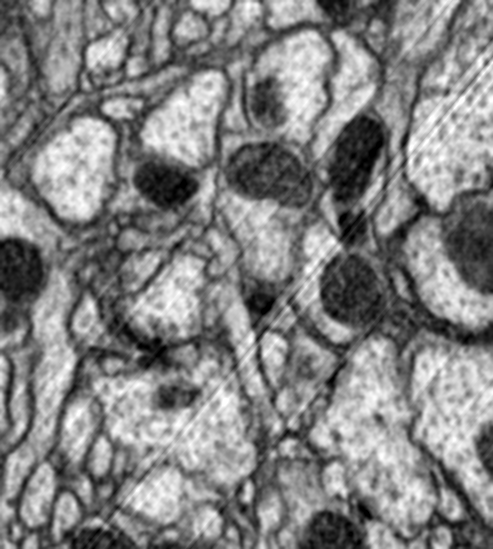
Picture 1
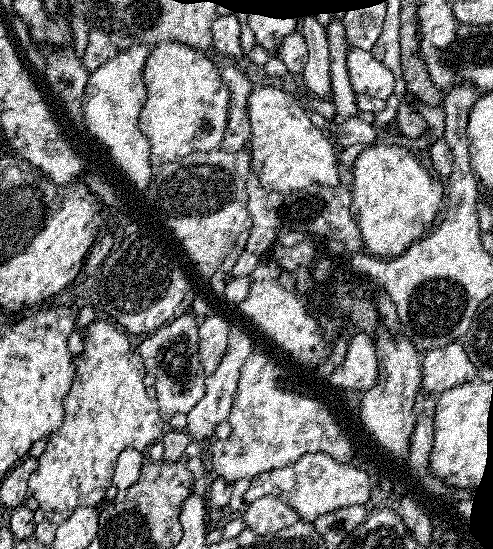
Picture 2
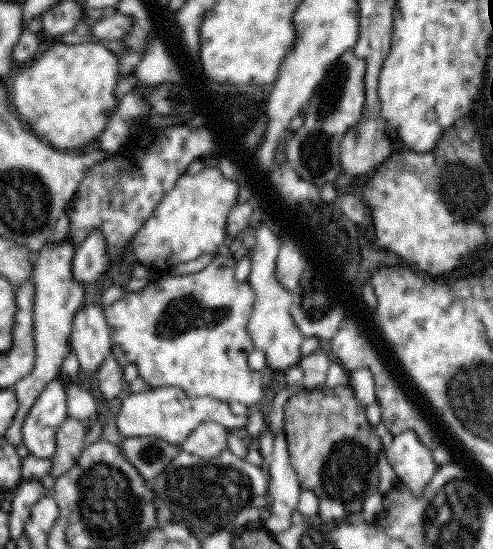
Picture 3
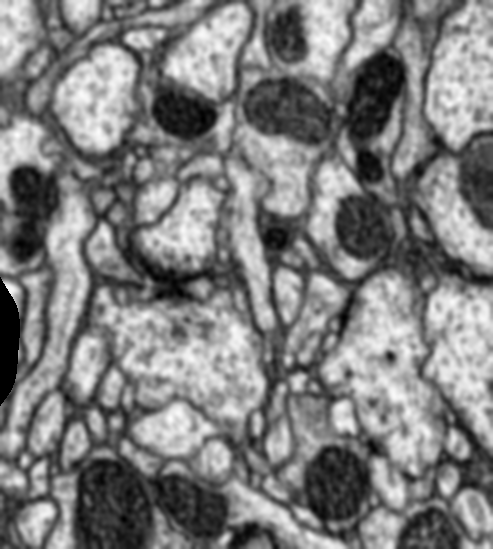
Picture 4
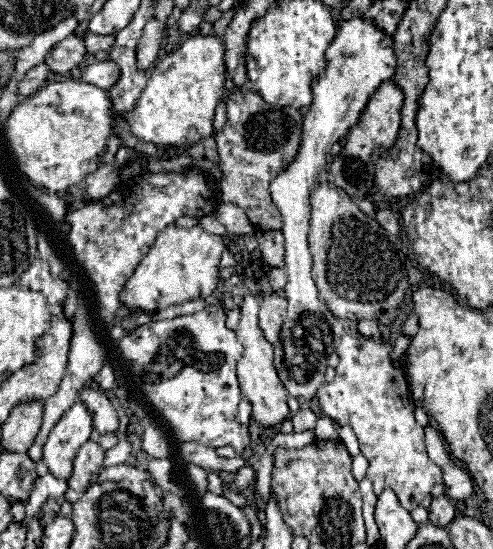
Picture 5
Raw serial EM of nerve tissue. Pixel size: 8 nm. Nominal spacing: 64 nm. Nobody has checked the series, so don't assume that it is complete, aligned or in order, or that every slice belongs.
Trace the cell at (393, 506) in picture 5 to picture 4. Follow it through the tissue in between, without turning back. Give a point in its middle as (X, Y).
(390, 486)

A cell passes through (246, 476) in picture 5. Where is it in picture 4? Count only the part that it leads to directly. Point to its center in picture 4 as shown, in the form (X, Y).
(258, 424)

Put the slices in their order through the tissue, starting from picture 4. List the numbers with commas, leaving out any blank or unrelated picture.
4, 1, 2, 3, 5

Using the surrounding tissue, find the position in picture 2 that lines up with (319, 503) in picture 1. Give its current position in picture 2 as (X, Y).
(145, 498)

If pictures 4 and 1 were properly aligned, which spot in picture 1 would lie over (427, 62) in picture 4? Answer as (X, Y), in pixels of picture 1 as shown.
(406, 124)

